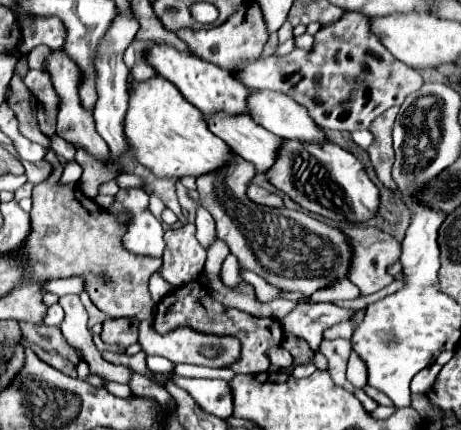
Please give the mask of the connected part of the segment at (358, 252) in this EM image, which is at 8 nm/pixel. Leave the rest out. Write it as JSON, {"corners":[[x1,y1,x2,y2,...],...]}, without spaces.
{"corners":[[345,227,341,229,343,235,347,235,347,241,351,241,351,267,347,271,347,277,351,283,355,283,361,291,361,295,371,295,383,287,387,287,393,277,387,273,387,267,397,262,401,255,401,243,397,243,389,233,377,229,377,227]]}

